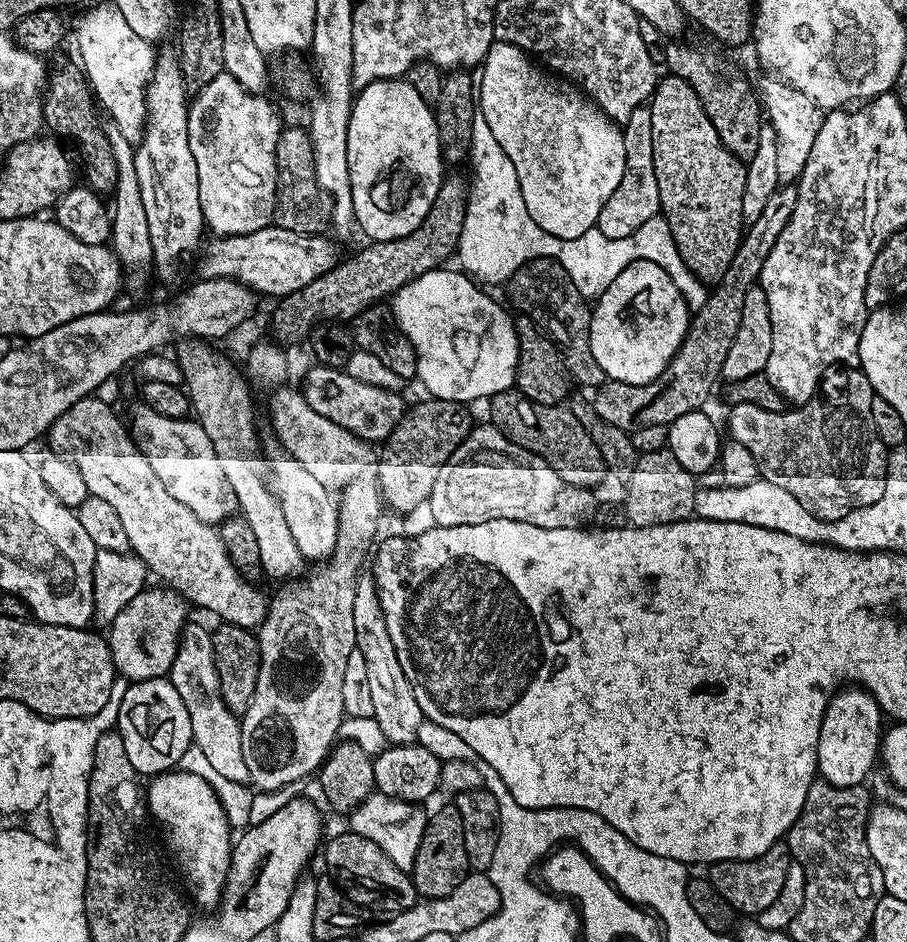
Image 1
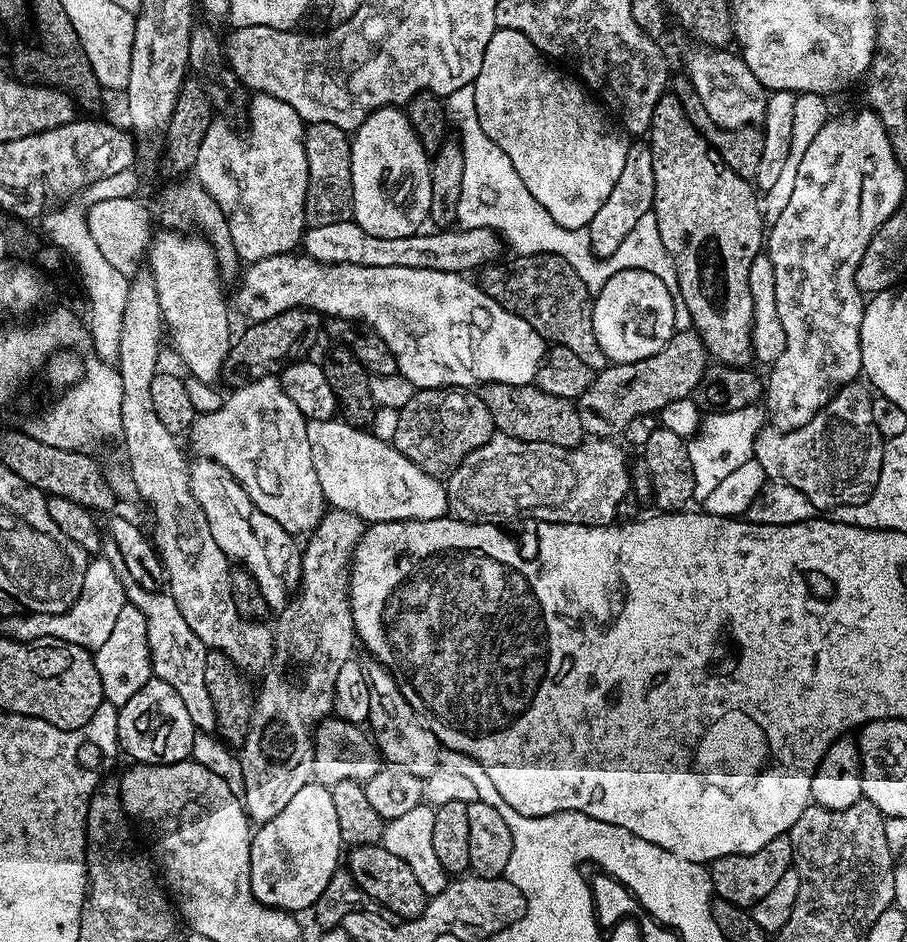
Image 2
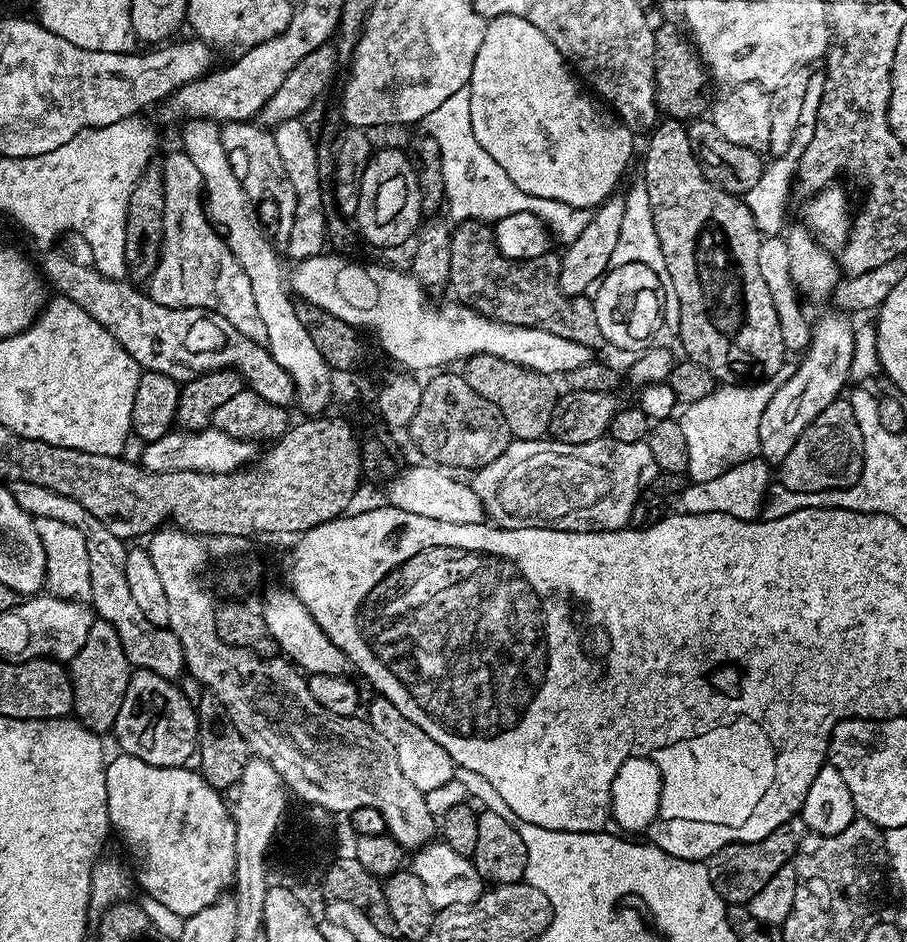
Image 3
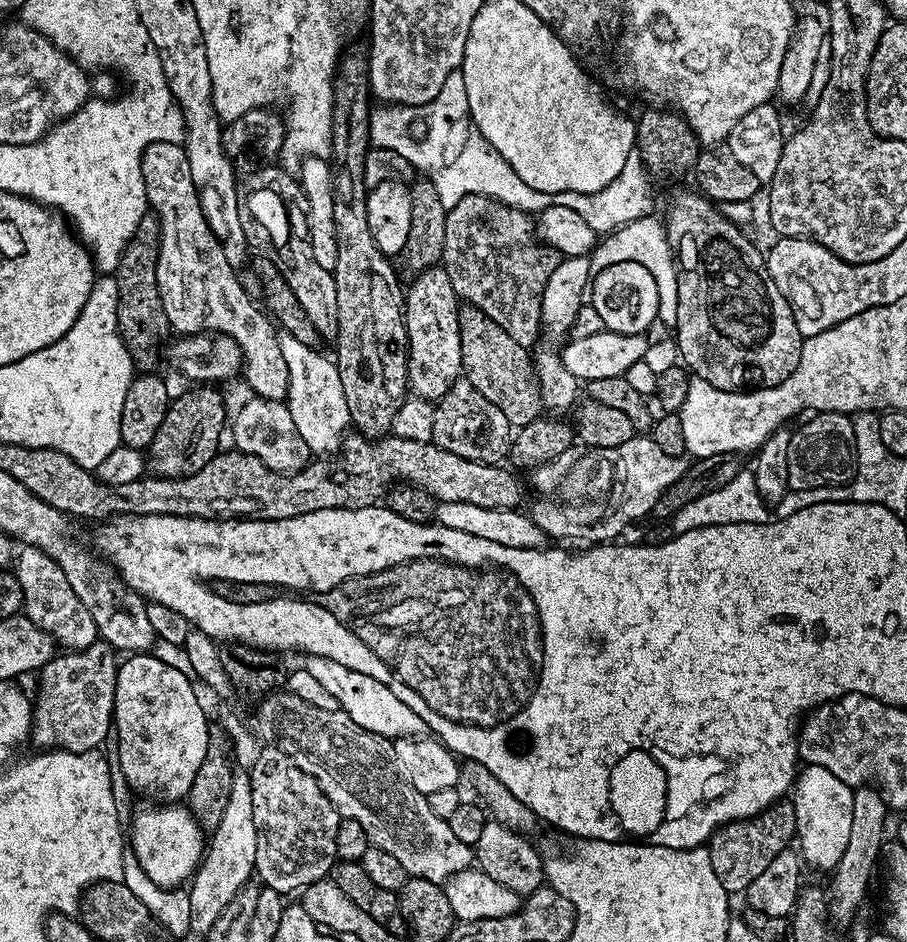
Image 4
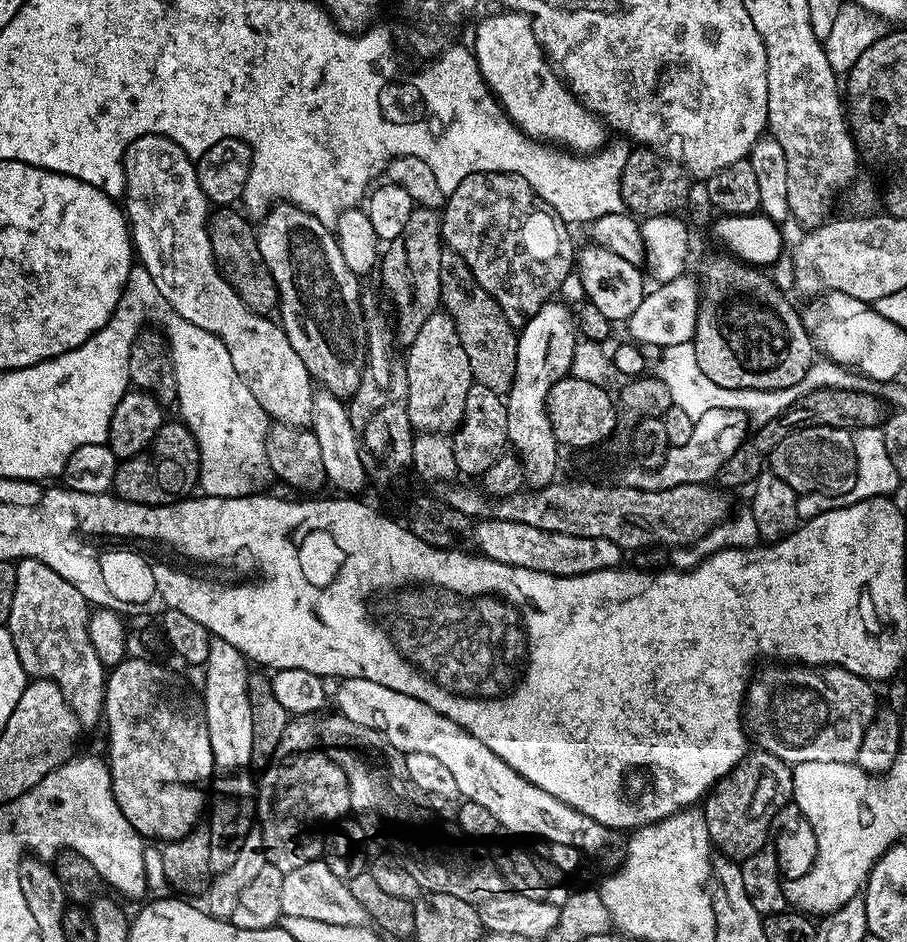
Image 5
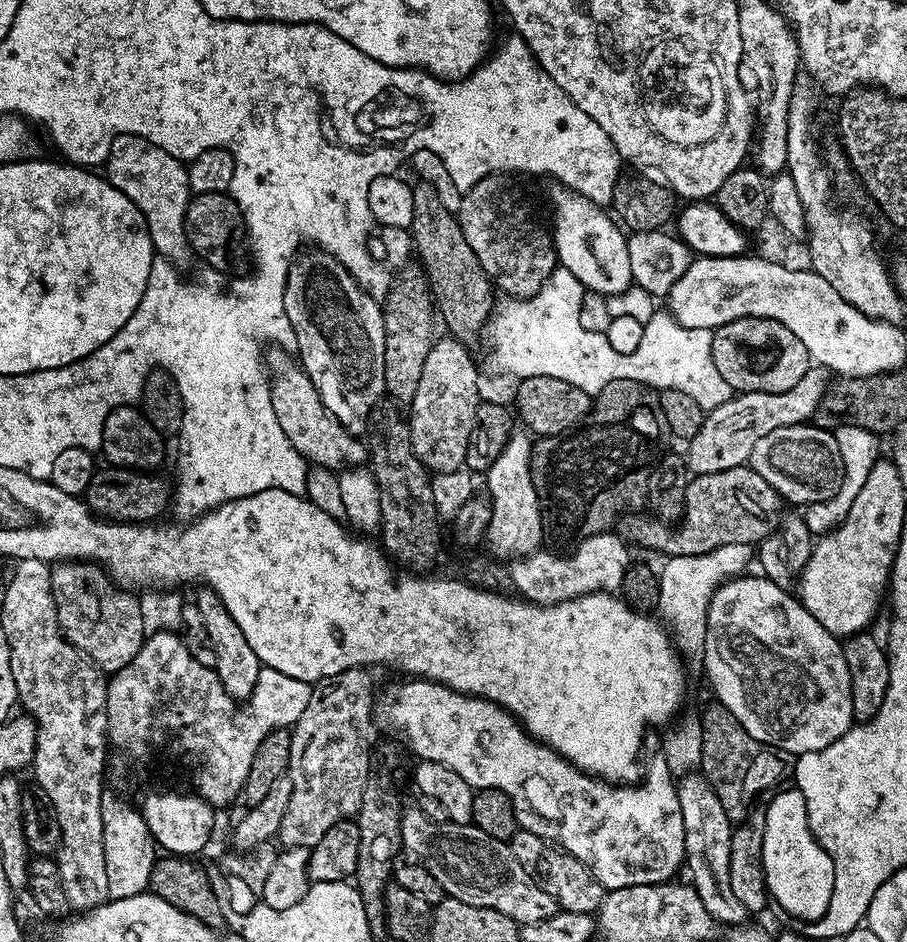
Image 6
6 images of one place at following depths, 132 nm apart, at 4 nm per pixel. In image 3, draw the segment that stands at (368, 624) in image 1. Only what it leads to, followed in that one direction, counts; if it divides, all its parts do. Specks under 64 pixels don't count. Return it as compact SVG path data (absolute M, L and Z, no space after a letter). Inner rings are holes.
M391 698L376 699L380 700L374 701L369 706L366 719L369 724L374 726L377 734L386 738L386 742L390 742L390 746L398 758L398 766L402 766L402 774L406 774L406 778L410 778L410 782L414 782L414 786L418 786L418 790L422 790L424 793L453 780L454 765L450 754L446 754L446 750L442 750L440 740L427 727L414 726L414 722L410 722L410 718L406 718L406 714L402 714L402 710L398 710L398 706L394 706Z

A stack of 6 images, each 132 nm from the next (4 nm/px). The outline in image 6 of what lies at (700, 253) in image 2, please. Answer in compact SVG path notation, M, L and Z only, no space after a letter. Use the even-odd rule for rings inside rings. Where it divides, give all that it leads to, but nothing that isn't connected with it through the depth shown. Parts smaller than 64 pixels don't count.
M753 316L726 322L713 331L713 358L718 374L722 374L729 386L740 394L790 390L810 367L806 346L802 346L782 322Z

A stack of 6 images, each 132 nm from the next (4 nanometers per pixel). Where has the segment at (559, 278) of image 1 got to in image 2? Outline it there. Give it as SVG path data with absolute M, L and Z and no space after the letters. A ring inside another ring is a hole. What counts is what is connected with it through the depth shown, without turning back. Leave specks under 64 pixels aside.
M553 253L522 256L513 261L509 268L501 270L500 276L486 284L487 292L506 310L530 322L530 326L534 326L534 330L538 330L545 341L572 350L595 373L608 367L609 358L602 346L598 346L598 338L594 338L594 296L588 292L588 287L574 272L570 263Z

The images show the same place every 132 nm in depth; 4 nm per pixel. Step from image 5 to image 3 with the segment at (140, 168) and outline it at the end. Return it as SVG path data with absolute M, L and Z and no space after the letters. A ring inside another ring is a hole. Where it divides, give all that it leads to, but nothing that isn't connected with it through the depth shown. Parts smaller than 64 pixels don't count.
M176 150L162 160L166 214L164 215L164 248L160 264L146 288L154 302L171 308L205 308L222 314L234 330L255 344L267 345L265 323L258 314L257 303L250 290L246 270L238 266L238 258L230 254L226 242L216 233L204 210L202 174L183 150Z

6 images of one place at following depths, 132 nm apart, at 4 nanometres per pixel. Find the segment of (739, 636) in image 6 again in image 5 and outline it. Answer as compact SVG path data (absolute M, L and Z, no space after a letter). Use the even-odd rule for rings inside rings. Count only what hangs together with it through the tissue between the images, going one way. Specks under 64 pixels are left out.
M776 666L765 672L757 671L751 677L744 693L742 713L747 731L751 733L763 751L785 760L789 766L802 762L846 762L855 761L858 746L862 746L862 734L876 717L878 701L873 685L858 674L850 674L835 666Z

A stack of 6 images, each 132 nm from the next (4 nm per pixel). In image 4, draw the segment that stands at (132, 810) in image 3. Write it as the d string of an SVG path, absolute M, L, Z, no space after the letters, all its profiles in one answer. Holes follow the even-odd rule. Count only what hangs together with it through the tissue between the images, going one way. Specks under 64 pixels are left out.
M164 802L156 807L160 808L137 807L133 811L130 849L160 888L175 889L184 884L184 876L186 880L200 867L206 853L206 833L187 807L176 802Z

